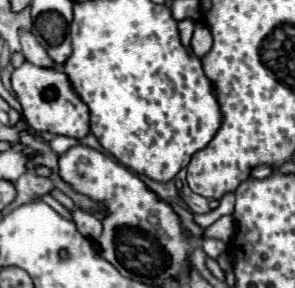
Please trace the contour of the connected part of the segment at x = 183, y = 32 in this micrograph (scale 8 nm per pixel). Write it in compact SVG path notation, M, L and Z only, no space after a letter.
M180 20L178 22L178 28L180 28L180 38L182 38L182 44L190 44L190 40L192 40L192 32L194 32L194 22L192 20Z

